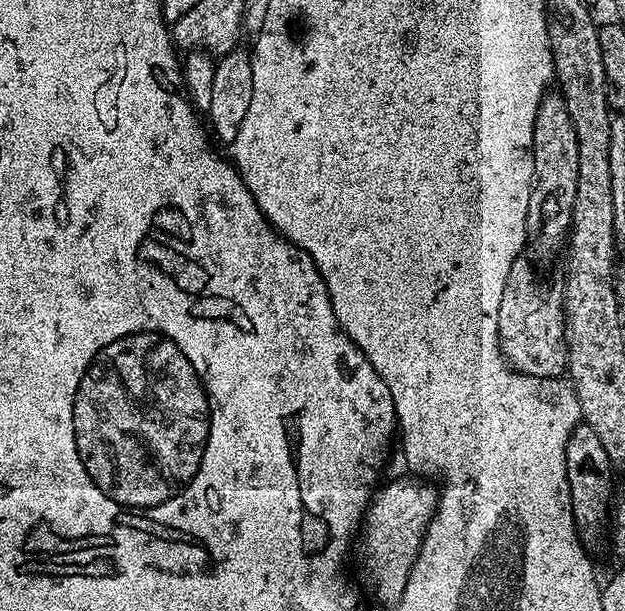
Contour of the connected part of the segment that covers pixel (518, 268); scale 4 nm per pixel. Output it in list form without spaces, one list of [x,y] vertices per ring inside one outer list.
[[[519,257],[509,264],[498,310],[498,343],[513,370],[541,379],[557,379],[568,371],[562,293],[558,289],[550,291],[546,283],[538,283],[538,275],[529,262],[529,258]]]

